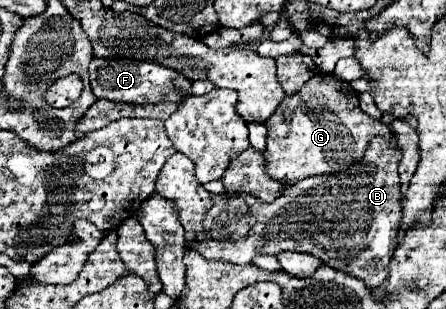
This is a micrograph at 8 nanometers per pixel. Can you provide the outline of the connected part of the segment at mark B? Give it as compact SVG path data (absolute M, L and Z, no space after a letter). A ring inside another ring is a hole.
M372 138L370 144L368 144L368 148L366 148L366 154L362 156L360 162L354 162L354 164L350 164L348 168L344 168L344 170L340 170L340 172L334 172L334 174L328 174L328 176L324 176L324 178L312 176L312 178L306 178L306 180L302 180L302 182L298 182L298 184L294 184L294 186L286 186L286 188L282 190L282 196L268 204L268 202L252 200L252 196L224 196L224 194L214 196L214 194L208 194L208 192L204 190L204 186L200 186L198 180L196 180L196 176L194 176L194 164L192 164L184 154L176 152L176 154L164 164L162 172L158 174L156 192L160 192L164 198L168 198L168 200L174 204L176 214L178 214L178 220L182 222L184 232L186 232L186 248L188 248L188 250L196 250L196 252L202 254L206 260L222 260L222 262L232 262L232 264L250 264L252 258L254 258L254 254L272 254L272 256L276 256L276 254L282 252L282 250L308 252L308 254L314 254L316 258L320 258L326 266L332 266L332 268L336 268L336 270L348 272L348 274L352 274L352 276L364 280L366 286L368 286L370 290L374 290L374 288L378 288L378 286L388 278L388 262L390 262L390 258L392 258L392 254L394 254L394 250L396 250L396 246L398 246L398 230L400 230L400 218L402 218L402 204L400 204L400 202L402 202L402 192L400 192L400 176L396 176L396 172L398 172L400 160L402 160L402 150L400 150L396 138L390 138L390 140ZM298 232L308 232L308 244L306 244L306 240L304 240L304 242L302 242L302 240L296 240L296 234L298 234Z

